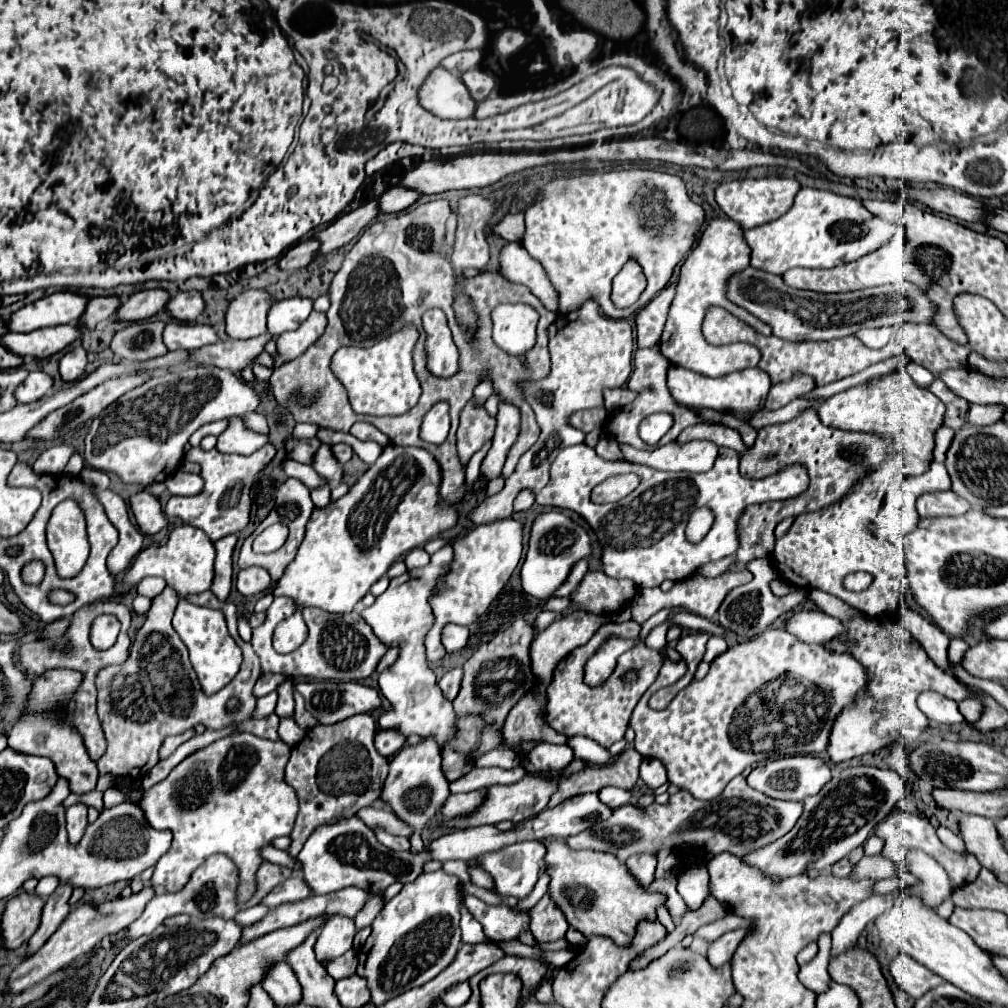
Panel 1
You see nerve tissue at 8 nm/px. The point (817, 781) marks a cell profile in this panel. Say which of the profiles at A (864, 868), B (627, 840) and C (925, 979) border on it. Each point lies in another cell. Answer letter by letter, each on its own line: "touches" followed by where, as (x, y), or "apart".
A: apart
B: touches (768, 795)
C: apart

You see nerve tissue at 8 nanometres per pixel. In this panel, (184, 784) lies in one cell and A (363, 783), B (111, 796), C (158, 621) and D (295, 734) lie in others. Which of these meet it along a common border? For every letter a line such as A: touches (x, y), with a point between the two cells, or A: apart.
A: touches (294, 791)
B: touches (122, 791)
C: touches (257, 735)
D: touches (285, 743)

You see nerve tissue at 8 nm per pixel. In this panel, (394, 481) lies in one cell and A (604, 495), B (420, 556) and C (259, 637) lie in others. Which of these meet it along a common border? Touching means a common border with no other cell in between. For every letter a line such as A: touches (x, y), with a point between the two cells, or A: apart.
A: apart
B: touches (411, 550)
C: touches (328, 611)

